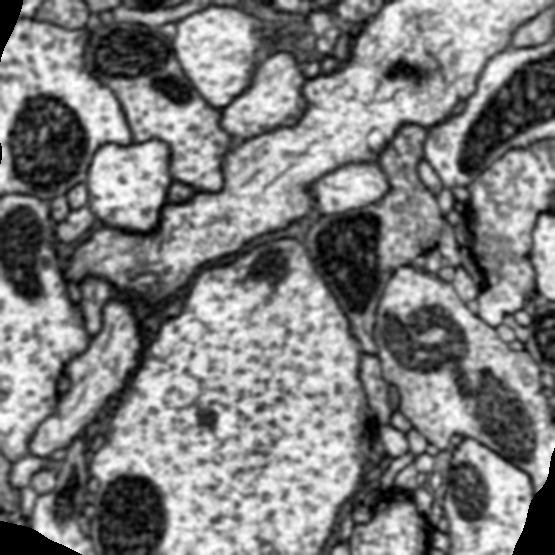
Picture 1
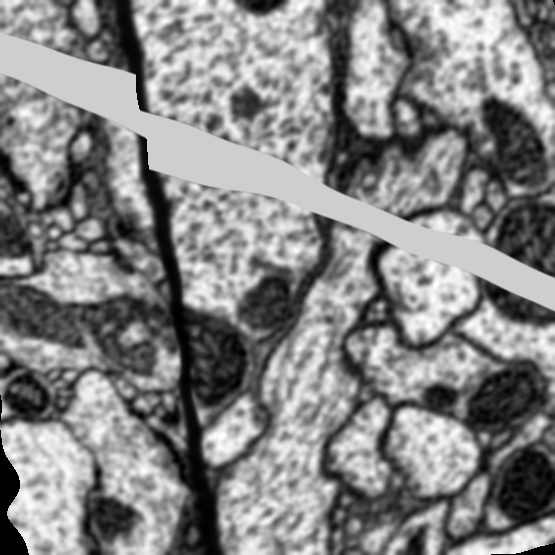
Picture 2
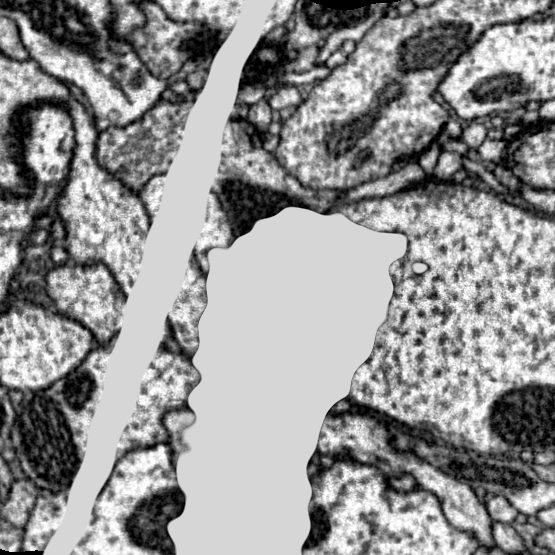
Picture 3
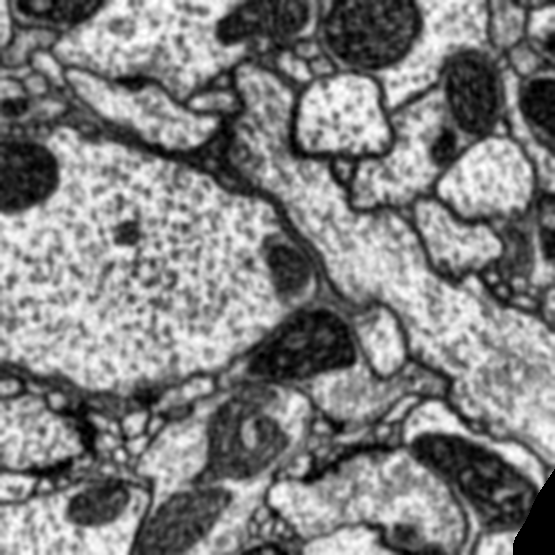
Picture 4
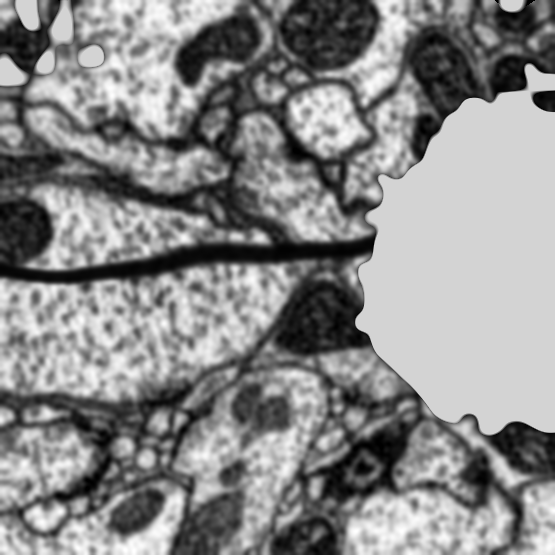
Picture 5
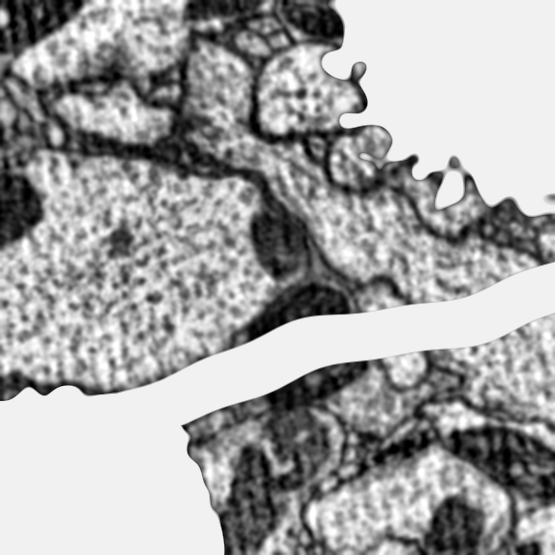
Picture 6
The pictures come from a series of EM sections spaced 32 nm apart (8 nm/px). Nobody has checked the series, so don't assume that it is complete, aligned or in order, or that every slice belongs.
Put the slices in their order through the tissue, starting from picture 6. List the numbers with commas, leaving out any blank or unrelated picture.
6, 2, 4, 1, 5, 3

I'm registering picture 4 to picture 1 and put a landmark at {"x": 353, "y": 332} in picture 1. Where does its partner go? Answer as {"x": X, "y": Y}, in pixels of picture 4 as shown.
{"x": 237, "y": 361}

